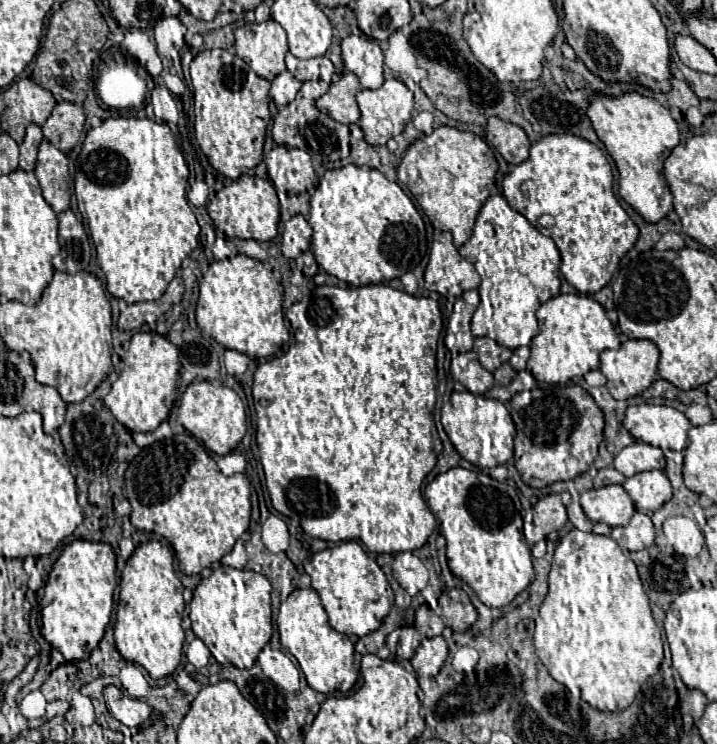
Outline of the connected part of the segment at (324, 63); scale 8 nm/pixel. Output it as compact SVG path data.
M286 55L286 69L298 79L298 81L310 81L310 79L322 79L330 83L330 77L334 75L334 65L328 57L314 57L314 59L296 59L294 55Z

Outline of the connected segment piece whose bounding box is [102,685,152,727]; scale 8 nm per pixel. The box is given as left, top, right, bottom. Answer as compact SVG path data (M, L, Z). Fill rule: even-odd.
M110 685L104 689L102 695L104 695L104 701L106 701L110 715L114 719L118 719L120 723L124 723L126 727L138 727L144 721L148 721L148 717L152 715L152 707L146 701L130 699L118 687Z

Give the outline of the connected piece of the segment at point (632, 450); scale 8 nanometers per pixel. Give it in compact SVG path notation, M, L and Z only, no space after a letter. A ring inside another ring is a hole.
M640 441L624 447L614 459L614 469L618 469L624 477L632 477L642 471L664 469L664 467L666 467L666 459L662 455L662 449Z

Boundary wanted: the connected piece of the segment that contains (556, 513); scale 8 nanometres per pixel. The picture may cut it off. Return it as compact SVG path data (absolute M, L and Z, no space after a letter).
M546 495L534 507L522 514L522 533L526 543L532 547L534 543L546 539L552 531L560 531L566 523L566 507L560 501L560 495Z

